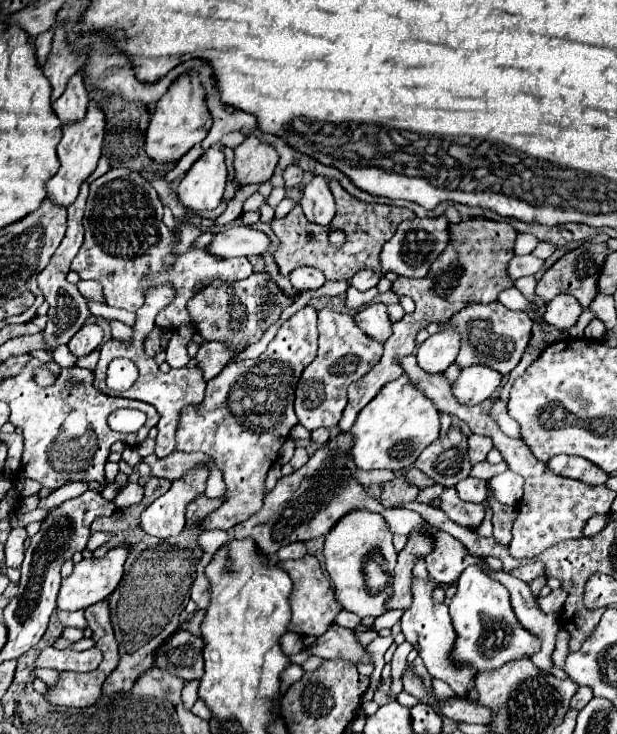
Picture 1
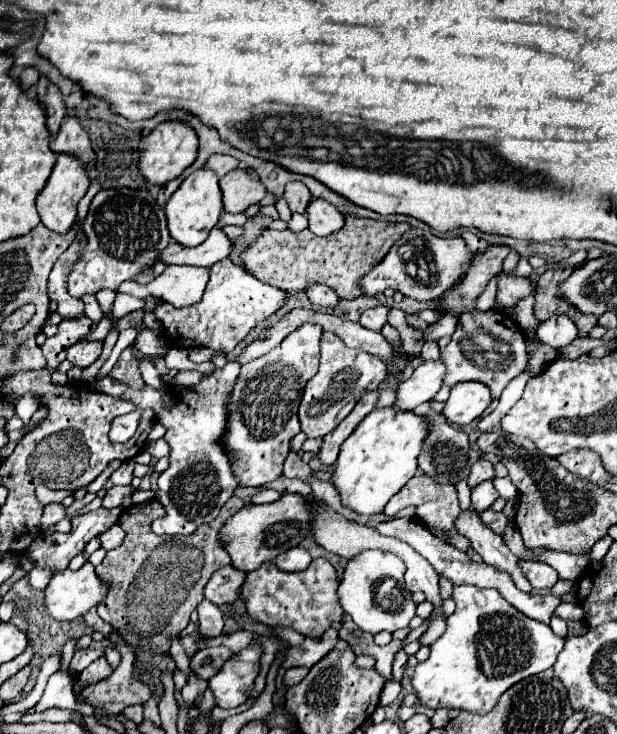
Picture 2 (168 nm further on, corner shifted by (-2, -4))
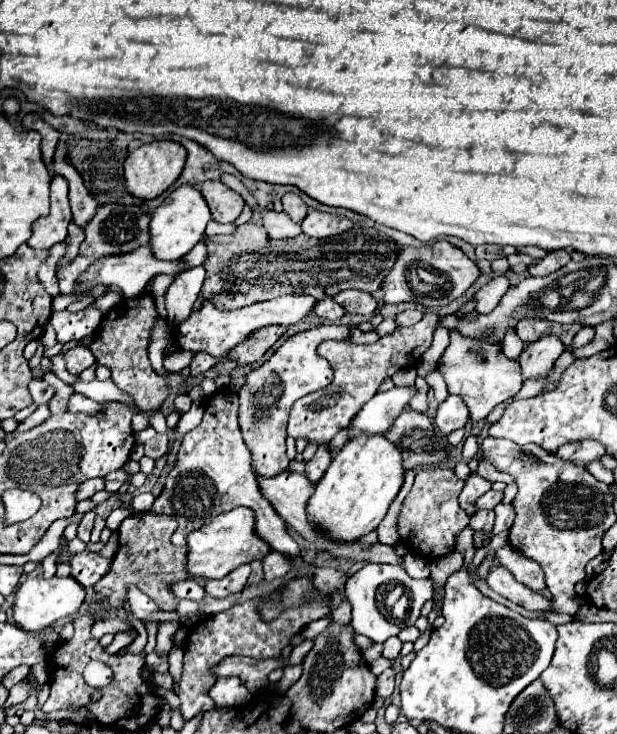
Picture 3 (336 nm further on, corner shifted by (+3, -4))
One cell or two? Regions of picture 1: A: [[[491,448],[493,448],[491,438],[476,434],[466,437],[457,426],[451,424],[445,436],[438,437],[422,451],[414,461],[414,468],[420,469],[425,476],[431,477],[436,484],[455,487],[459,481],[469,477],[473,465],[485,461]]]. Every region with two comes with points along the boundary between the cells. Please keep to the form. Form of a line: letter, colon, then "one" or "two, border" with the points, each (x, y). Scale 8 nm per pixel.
A: two, border (468, 437), (467, 455), (471, 466)

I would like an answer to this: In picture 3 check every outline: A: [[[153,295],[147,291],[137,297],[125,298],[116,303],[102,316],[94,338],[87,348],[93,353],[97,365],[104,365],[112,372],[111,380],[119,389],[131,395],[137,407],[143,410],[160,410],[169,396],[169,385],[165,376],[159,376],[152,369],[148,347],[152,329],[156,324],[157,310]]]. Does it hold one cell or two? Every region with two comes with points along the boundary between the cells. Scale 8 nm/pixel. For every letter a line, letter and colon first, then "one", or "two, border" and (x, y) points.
A: one

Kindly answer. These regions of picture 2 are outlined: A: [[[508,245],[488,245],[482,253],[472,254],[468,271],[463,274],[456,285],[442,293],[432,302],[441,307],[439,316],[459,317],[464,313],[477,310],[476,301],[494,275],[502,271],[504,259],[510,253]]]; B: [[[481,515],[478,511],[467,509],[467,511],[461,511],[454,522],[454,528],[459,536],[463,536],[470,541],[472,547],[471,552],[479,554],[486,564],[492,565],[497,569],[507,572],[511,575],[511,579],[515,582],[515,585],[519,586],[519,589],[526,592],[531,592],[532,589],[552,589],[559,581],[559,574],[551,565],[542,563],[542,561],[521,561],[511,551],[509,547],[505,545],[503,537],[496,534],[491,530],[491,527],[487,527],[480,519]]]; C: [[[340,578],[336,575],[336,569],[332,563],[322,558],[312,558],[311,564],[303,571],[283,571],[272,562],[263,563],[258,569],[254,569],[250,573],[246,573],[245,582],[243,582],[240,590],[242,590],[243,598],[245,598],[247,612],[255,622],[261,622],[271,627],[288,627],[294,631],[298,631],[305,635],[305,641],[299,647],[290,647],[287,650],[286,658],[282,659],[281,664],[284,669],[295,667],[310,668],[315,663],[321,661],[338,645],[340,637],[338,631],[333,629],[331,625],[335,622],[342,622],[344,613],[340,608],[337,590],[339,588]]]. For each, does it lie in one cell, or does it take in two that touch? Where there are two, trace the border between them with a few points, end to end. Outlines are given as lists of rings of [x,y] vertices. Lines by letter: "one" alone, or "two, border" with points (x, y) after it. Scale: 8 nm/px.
A: one
B: two, border (519, 560), (520, 571), (533, 588)
C: two, border (331, 628), (319, 639), (306, 638)

